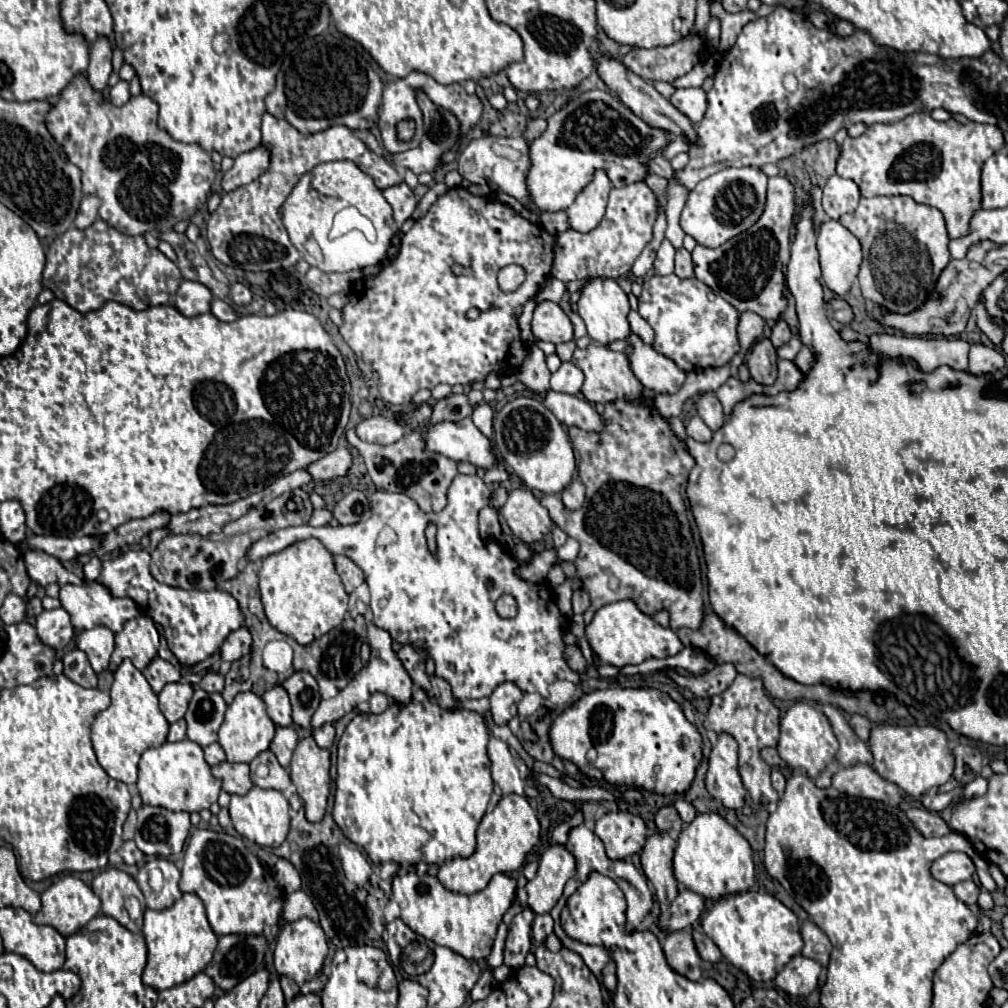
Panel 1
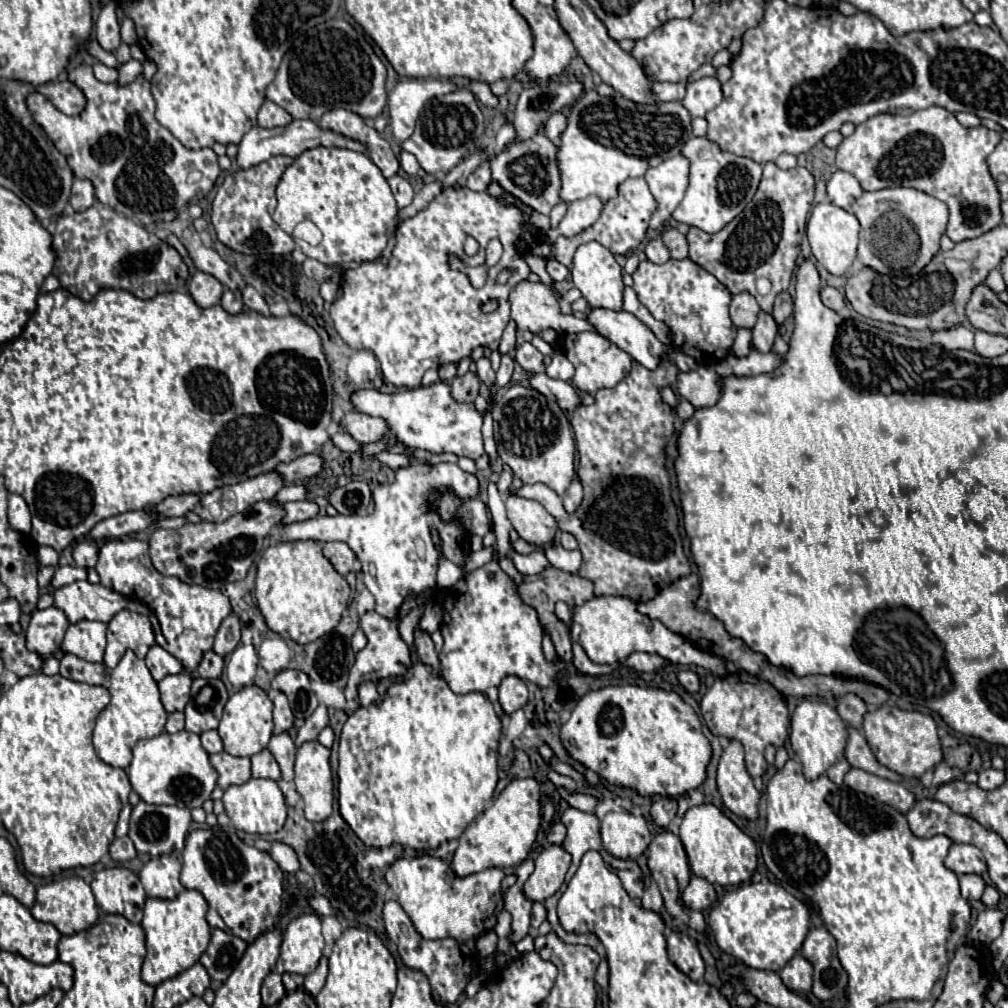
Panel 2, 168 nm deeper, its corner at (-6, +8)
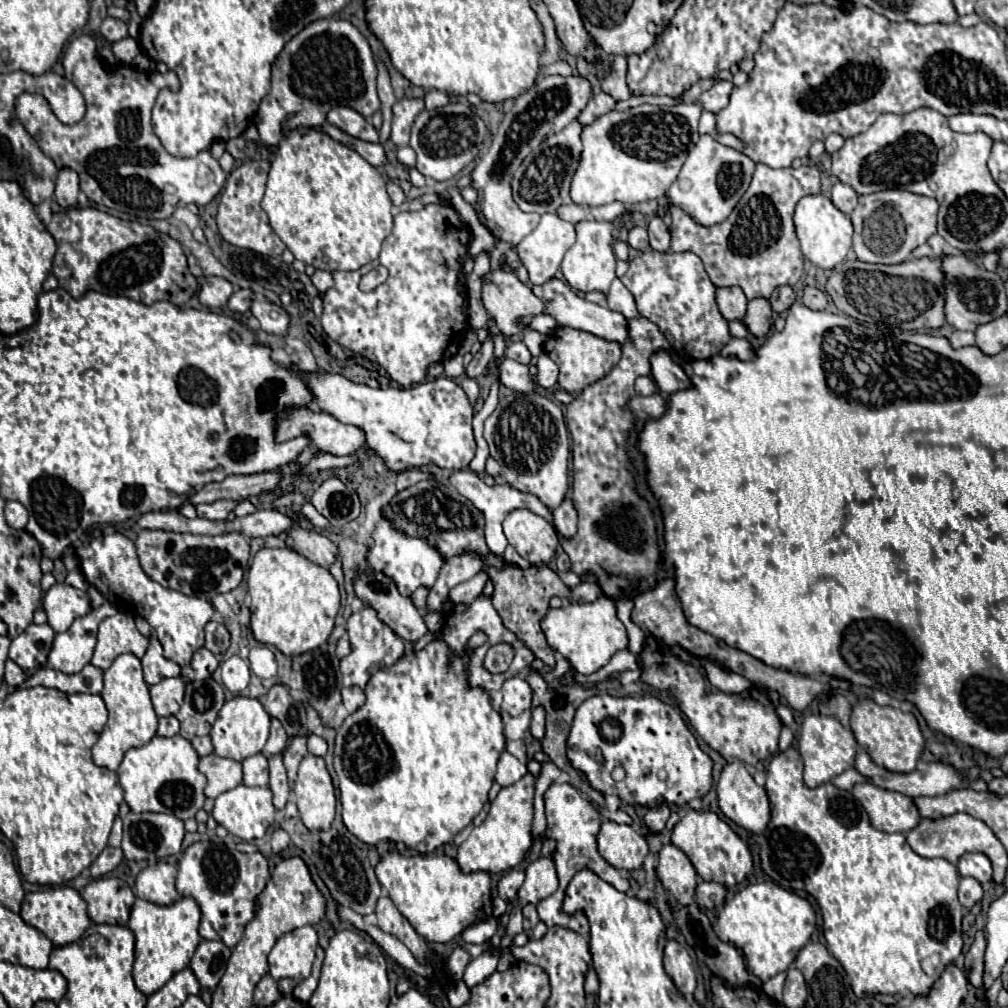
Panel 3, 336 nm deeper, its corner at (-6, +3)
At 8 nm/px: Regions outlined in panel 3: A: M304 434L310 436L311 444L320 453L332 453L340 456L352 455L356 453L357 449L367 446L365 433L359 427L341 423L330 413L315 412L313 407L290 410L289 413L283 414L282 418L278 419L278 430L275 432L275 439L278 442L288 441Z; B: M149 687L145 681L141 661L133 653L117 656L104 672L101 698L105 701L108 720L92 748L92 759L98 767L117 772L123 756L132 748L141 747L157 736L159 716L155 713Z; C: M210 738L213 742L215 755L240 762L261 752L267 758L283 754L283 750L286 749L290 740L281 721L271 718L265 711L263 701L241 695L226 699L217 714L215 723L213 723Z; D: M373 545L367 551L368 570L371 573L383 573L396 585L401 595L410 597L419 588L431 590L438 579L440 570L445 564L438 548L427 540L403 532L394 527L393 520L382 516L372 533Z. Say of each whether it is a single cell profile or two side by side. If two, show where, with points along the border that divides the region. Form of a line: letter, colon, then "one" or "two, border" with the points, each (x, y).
A: one
B: one
C: two, border (272, 718), (270, 720), (268, 739), (262, 747), (262, 751)
D: one

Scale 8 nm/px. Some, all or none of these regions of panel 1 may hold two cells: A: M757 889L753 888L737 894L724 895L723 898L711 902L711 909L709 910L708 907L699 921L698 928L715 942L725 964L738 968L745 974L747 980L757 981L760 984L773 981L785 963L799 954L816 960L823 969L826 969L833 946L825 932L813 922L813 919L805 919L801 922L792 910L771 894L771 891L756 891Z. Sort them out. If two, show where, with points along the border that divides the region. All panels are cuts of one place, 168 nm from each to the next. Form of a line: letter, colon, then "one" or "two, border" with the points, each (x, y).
A: two, border (801, 922), (799, 924), (799, 932), (803, 945), (800, 953)

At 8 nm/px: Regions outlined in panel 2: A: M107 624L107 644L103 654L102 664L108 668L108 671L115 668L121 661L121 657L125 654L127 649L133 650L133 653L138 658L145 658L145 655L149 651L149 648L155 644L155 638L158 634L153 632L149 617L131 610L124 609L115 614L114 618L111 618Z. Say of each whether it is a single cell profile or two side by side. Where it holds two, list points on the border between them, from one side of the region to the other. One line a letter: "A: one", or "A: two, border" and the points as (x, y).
A: one

